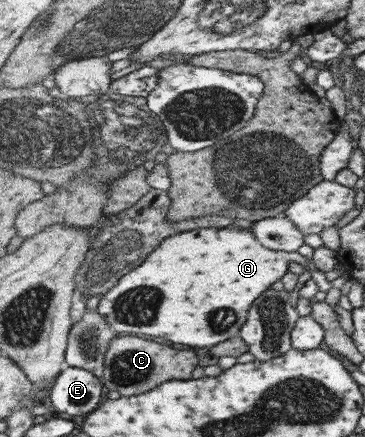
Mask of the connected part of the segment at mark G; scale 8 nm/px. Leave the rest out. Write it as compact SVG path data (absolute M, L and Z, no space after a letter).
M233 224L225 228L185 231L166 238L139 268L134 268L123 276L117 286L100 299L99 312L106 316L111 328L119 334L145 334L155 338L163 336L165 340L199 348L217 346L239 334L239 330L247 322L251 305L289 272L291 262L301 265L304 271L310 273L310 279L317 282L319 291L332 289L324 273L299 251L271 250L263 246L251 228L240 228Z

